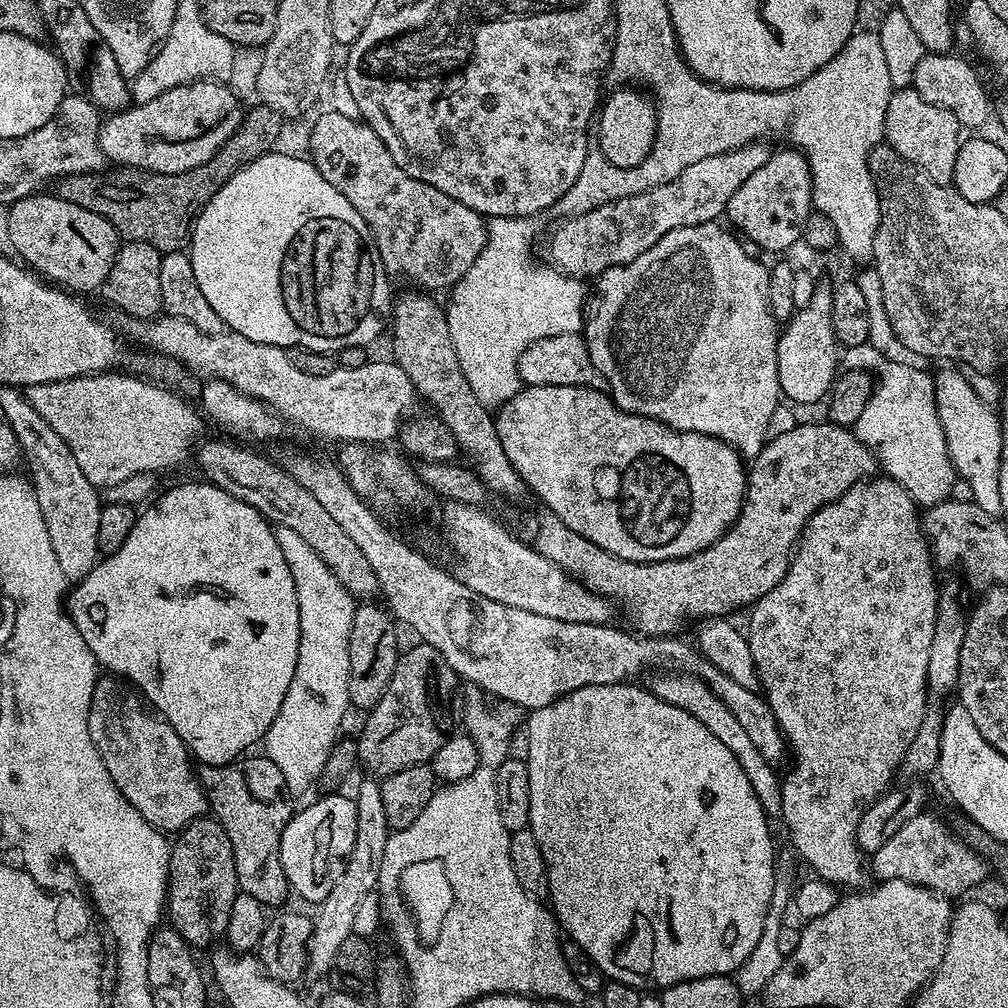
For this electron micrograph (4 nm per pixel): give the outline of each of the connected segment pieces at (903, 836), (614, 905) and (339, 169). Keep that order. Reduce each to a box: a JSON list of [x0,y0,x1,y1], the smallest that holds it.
[[871,814,990,898],[526,682,778,990],[309,111,488,290]]

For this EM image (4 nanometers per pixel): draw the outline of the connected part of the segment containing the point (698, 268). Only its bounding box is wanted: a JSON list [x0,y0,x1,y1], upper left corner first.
[582,222,782,458]

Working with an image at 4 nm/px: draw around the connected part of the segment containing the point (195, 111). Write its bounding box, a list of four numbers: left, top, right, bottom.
[100,78,246,174]

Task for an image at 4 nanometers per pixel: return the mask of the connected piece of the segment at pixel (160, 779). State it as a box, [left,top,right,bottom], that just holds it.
[88,678,209,834]

